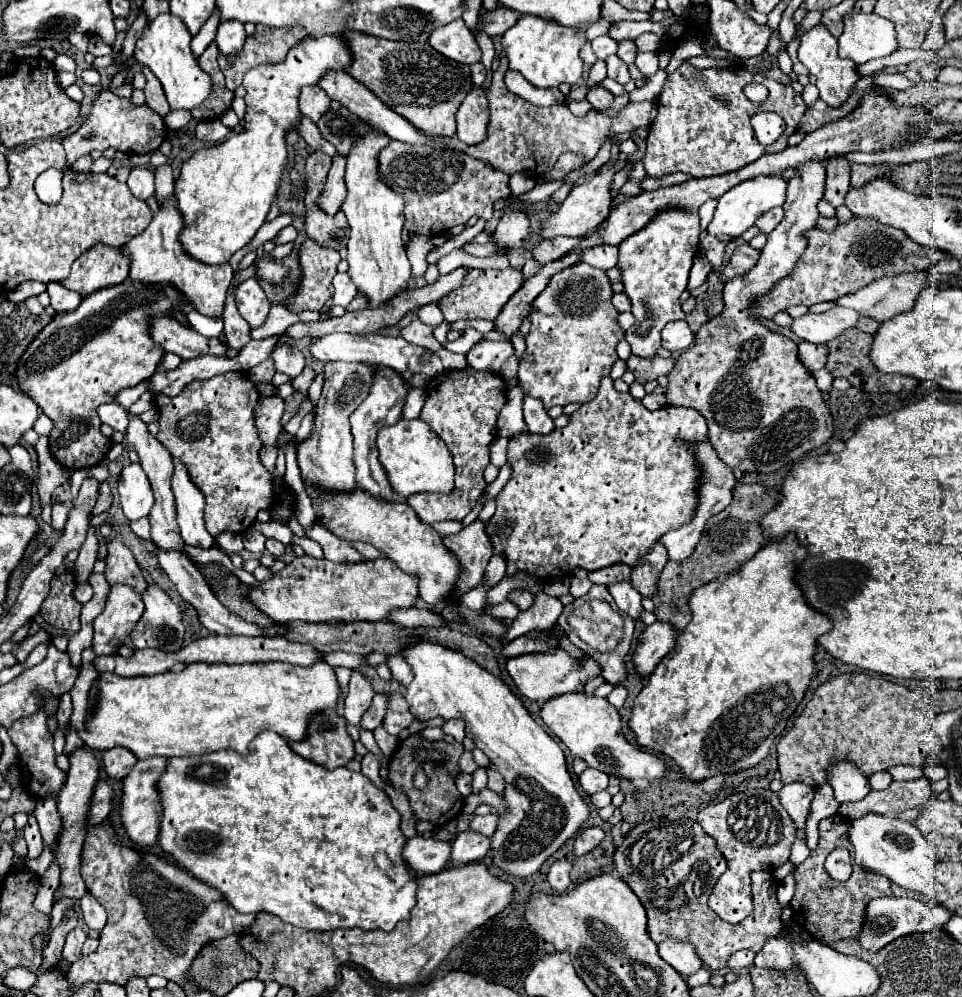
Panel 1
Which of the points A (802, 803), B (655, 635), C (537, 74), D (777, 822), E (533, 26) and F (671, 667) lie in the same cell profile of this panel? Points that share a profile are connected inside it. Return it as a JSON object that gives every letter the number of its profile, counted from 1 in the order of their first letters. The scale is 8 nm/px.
{"A":1,"B":2,"C":3,"D":4,"E":3,"F":5}

